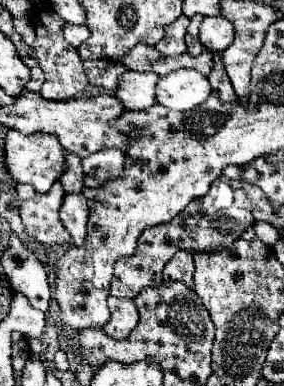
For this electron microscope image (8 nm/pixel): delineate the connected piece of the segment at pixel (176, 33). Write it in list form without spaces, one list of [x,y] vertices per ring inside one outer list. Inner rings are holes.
[[[180,16],[178,20],[174,20],[174,24],[170,24],[170,28],[166,28],[166,36],[154,46],[160,52],[160,58],[166,60],[170,56],[180,56],[186,52],[186,28],[190,24],[190,18]]]

